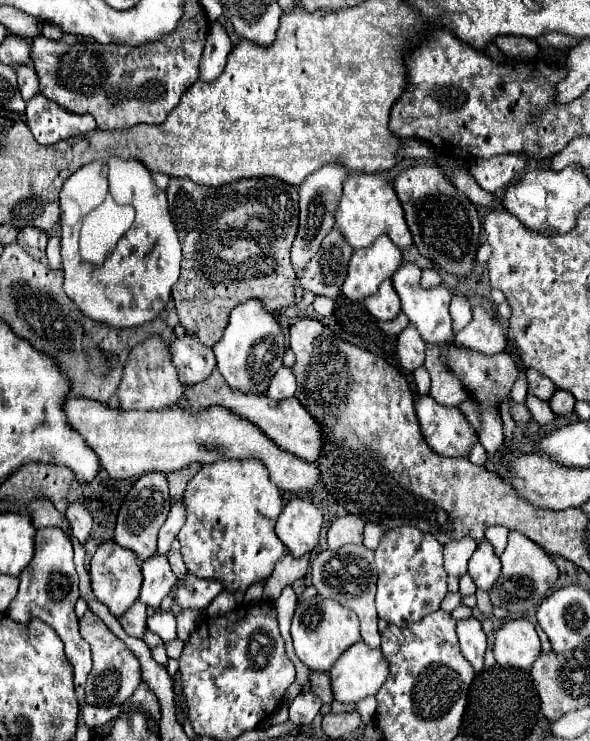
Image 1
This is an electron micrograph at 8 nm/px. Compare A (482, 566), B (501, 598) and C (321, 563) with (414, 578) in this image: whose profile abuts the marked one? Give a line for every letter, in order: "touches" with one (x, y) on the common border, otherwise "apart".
A: apart
B: apart
C: touches (376, 571)

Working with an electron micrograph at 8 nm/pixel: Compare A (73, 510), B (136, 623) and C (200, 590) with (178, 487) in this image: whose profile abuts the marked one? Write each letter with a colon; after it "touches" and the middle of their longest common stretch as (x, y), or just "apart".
A: apart
B: apart
C: apart

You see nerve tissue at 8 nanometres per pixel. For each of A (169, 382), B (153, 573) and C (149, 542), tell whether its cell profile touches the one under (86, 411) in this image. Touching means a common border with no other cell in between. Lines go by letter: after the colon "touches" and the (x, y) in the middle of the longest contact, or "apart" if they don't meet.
A: touches (145, 410)
B: apart
C: touches (151, 471)

